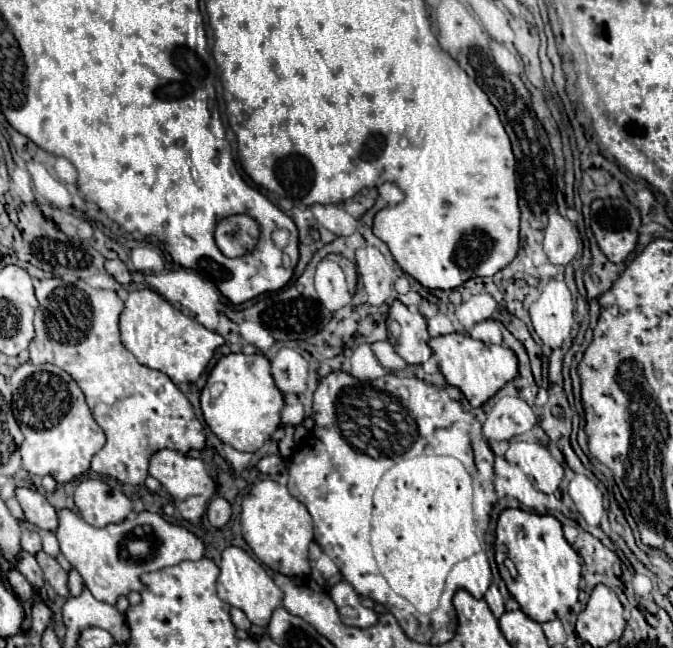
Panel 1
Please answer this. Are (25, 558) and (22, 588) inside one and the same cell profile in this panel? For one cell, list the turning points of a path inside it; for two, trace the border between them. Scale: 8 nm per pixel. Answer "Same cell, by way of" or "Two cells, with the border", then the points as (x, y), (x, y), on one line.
Two cells, with the border (16, 568), (28, 579), (30, 585), (36, 591)

